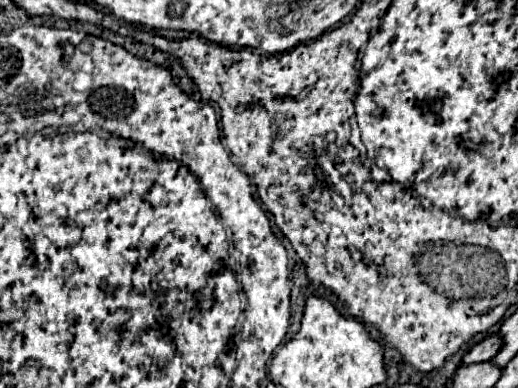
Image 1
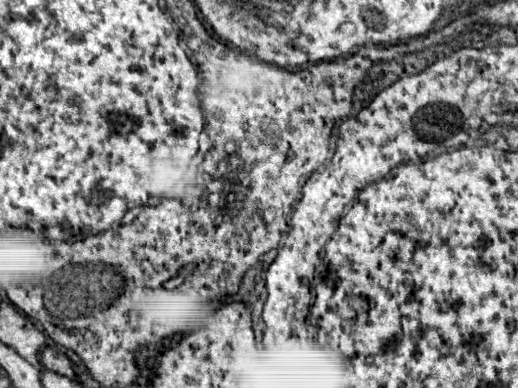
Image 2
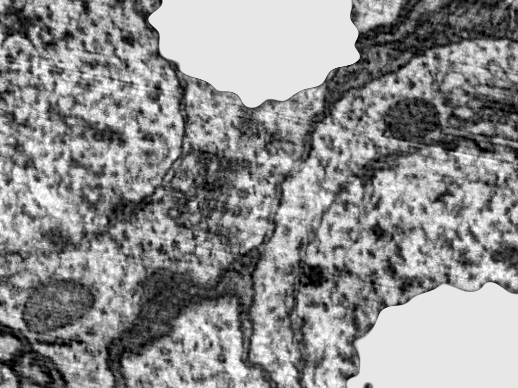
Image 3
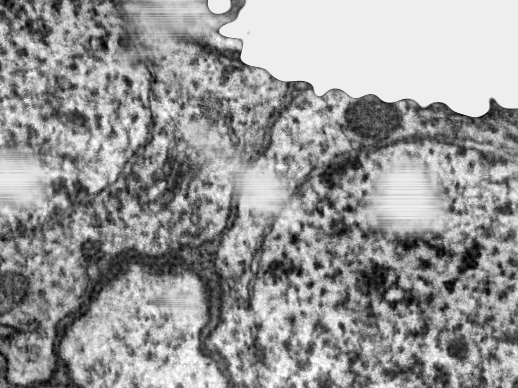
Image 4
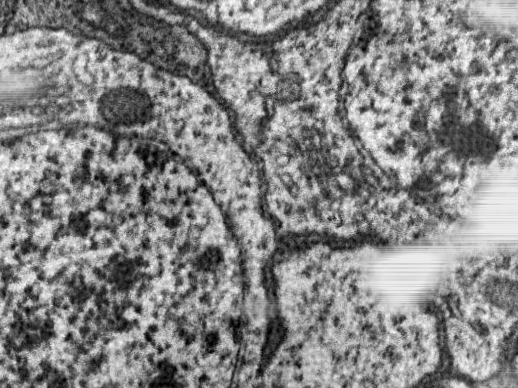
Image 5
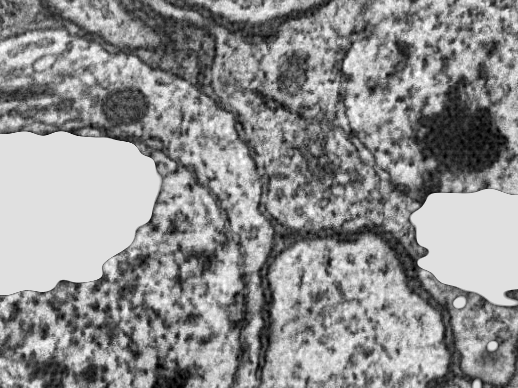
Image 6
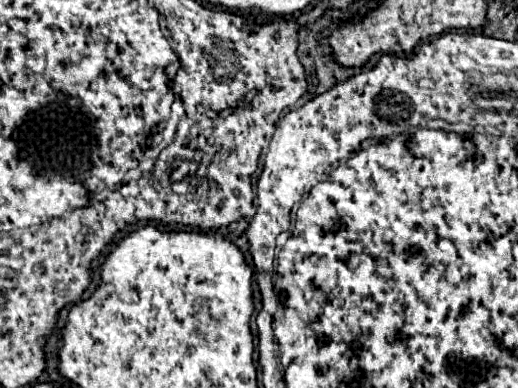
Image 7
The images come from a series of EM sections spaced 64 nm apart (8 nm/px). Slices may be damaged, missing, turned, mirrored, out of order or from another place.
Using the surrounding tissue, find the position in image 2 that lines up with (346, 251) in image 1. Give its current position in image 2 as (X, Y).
(207, 267)

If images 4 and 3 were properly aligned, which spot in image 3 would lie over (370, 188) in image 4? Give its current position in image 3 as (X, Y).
(409, 190)

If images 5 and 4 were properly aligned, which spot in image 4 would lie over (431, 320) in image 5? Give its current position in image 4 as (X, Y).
(63, 328)

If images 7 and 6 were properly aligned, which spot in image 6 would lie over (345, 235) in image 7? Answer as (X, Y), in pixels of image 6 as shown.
(172, 235)

